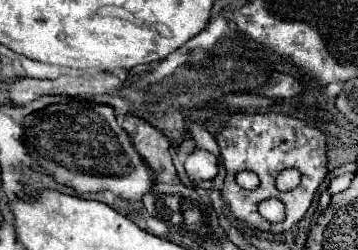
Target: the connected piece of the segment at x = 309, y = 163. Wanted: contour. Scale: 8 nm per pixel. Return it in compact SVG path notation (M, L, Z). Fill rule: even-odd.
M235 113L227 125L223 125L217 133L217 145L219 145L219 153L223 159L223 167L227 171L225 177L225 185L221 189L221 201L223 205L229 209L229 213L255 229L261 231L271 231L271 233L283 233L287 229L291 229L297 221L303 219L303 215L307 213L313 195L317 191L317 187L321 185L321 181L325 179L327 173L327 137L321 129L317 129L313 123L307 123L303 119L295 119L291 115L283 115L283 113L271 113L271 117L267 113L263 115L243 115L243 113ZM289 167L297 167L303 173L303 181L297 189L293 191L279 191L275 187L275 179L283 169ZM239 171L253 171L259 175L259 187L253 191L247 191L243 187L239 187L235 183L235 173ZM279 195L279 199L285 203L287 207L287 217L283 223L267 223L259 213L257 213L257 203L269 197Z

